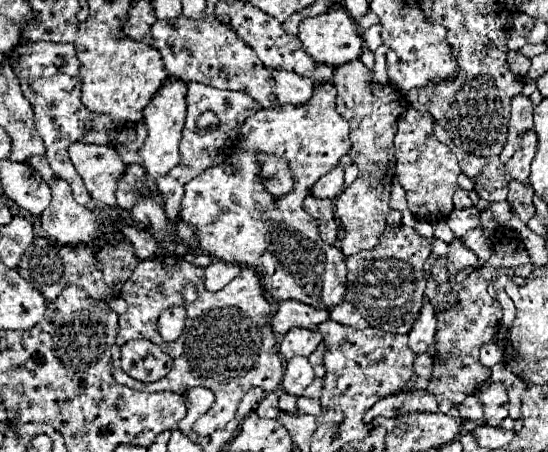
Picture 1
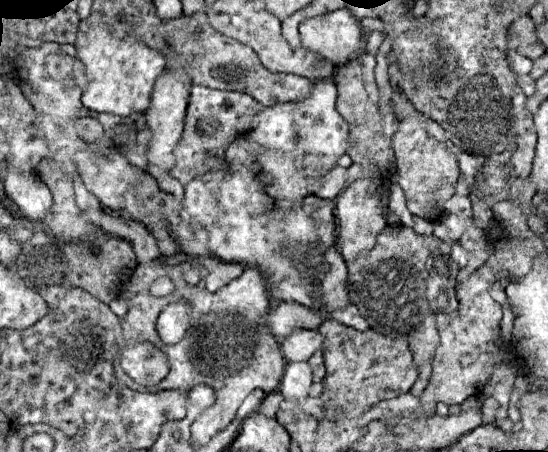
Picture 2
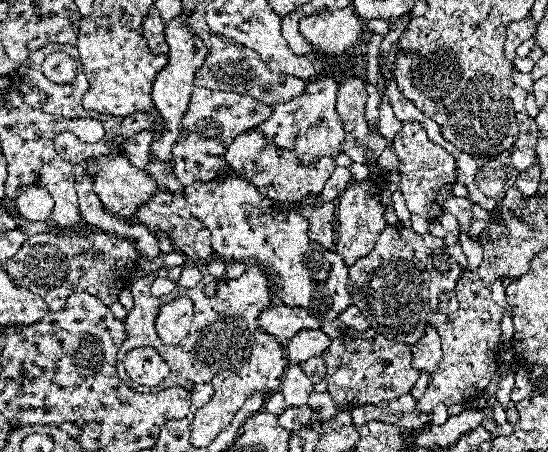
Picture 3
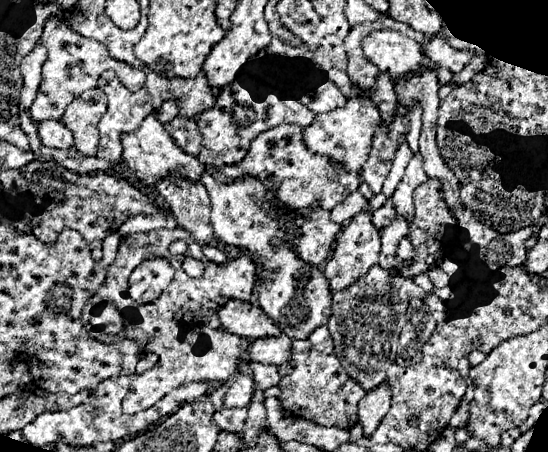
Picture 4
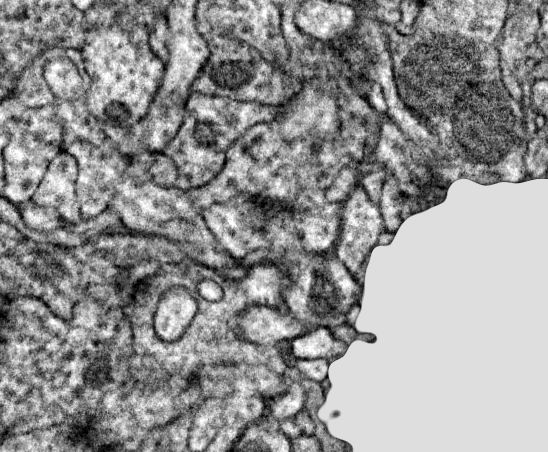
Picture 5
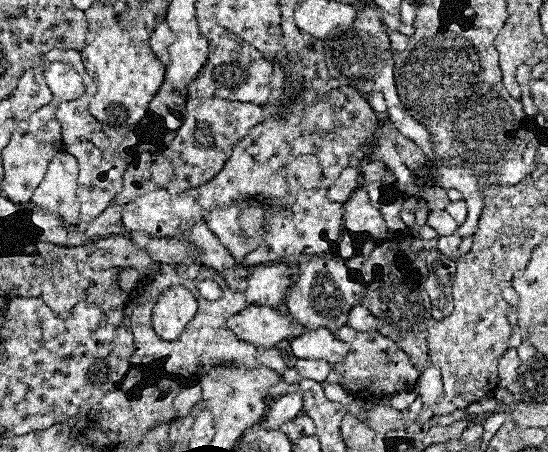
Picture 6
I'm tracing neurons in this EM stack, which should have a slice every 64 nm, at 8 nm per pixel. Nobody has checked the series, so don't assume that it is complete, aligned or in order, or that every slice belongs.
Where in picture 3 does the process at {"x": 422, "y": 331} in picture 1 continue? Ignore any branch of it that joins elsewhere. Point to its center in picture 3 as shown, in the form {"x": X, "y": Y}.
{"x": 426, "y": 357}

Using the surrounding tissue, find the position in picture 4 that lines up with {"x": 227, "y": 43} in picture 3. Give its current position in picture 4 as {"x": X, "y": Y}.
{"x": 289, "y": 38}

